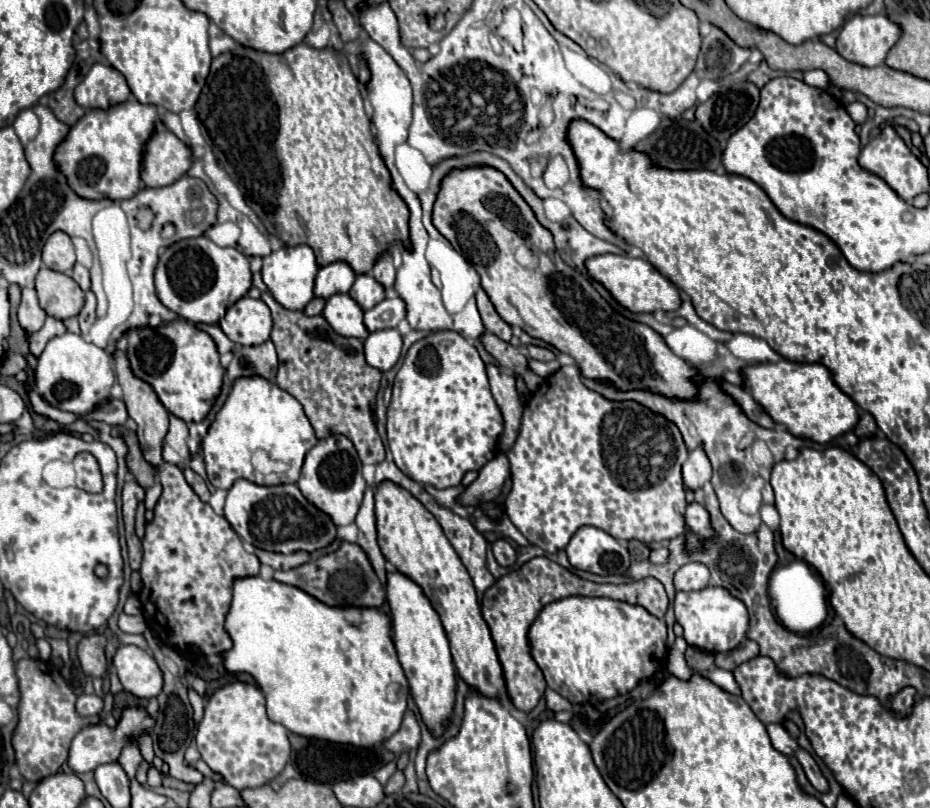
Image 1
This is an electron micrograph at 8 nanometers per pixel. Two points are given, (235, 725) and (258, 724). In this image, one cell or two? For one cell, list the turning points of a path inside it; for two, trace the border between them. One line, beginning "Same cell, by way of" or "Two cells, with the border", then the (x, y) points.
Same cell, by way of (247, 731)

